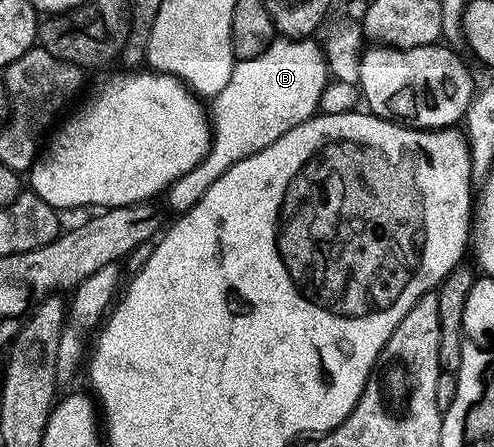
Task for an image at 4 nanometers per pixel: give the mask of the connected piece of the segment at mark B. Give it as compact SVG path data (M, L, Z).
M342 18L336 21L328 30L324 40L326 58L322 55L321 48L314 43L313 39L278 38L268 49L260 52L260 56L243 62L235 61L234 71L228 80L228 84L224 84L224 88L219 94L214 95L212 99L214 110L212 106L210 151L206 153L206 158L195 170L188 171L180 180L180 186L186 189L185 205L187 207L195 206L204 196L204 192L208 192L210 185L224 171L232 168L240 160L252 156L256 151L268 148L268 144L280 140L280 136L284 136L284 132L296 128L296 124L300 124L319 113L321 94L328 83L326 62L330 65L330 70L334 73L332 75L335 79L357 83L360 76L360 60L362 59L360 49L358 50L358 38L360 39L359 21L356 18Z

